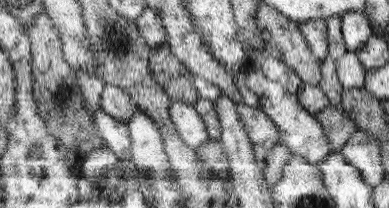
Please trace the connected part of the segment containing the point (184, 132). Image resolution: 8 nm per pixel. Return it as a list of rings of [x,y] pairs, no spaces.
[[[172,101],[169,114],[176,131],[188,147],[196,149],[209,140],[207,127],[192,104]]]

